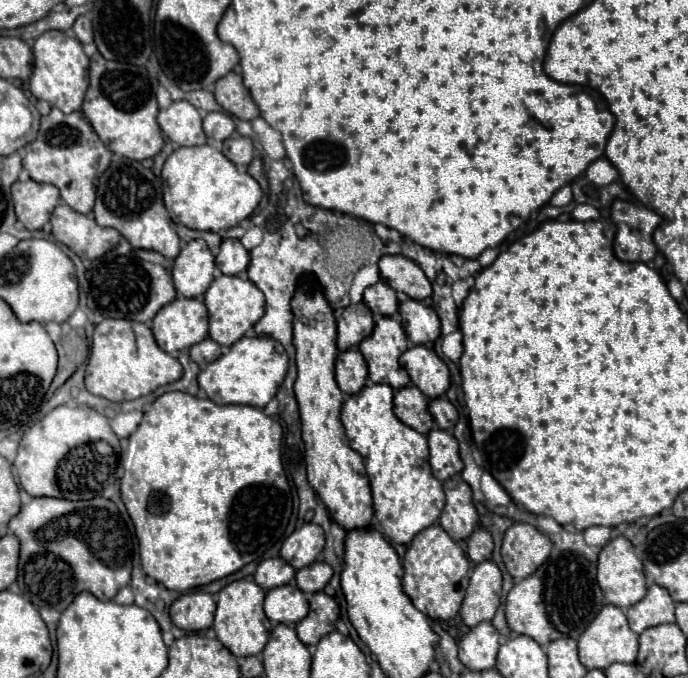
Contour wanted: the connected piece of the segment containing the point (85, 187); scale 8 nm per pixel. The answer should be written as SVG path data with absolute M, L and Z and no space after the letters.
M52 108L48 116L42 116L38 138L30 142L26 148L26 156L22 160L24 168L30 172L34 182L48 182L60 190L62 200L80 214L90 214L96 190L95 180L108 168L112 152L96 136L88 118L82 112L64 114L58 108Z

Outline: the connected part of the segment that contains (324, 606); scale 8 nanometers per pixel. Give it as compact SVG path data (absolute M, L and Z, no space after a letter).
M316 592L310 600L310 612L296 624L298 638L308 644L318 644L322 636L334 632L338 620L338 604L324 592Z

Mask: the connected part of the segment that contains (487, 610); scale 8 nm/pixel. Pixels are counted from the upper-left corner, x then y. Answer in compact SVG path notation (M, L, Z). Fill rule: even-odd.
M484 560L474 566L470 574L470 586L466 590L466 598L462 602L460 616L466 626L474 628L484 620L492 620L502 594L502 572L492 560Z

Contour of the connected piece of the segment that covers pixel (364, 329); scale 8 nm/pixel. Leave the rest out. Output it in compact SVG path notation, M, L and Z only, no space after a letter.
M364 302L350 304L338 320L338 350L356 348L360 340L366 340L372 334L372 328L374 320L370 308Z

